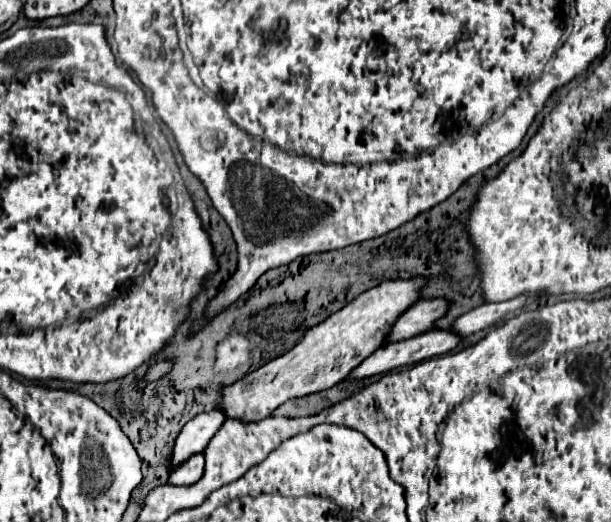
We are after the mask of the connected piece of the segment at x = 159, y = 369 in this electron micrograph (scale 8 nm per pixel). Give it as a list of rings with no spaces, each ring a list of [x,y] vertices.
[[[158,359],[158,361],[150,367],[150,371],[148,371],[148,381],[154,381],[154,379],[164,377],[168,371],[170,371],[170,363],[166,363],[166,361]]]

